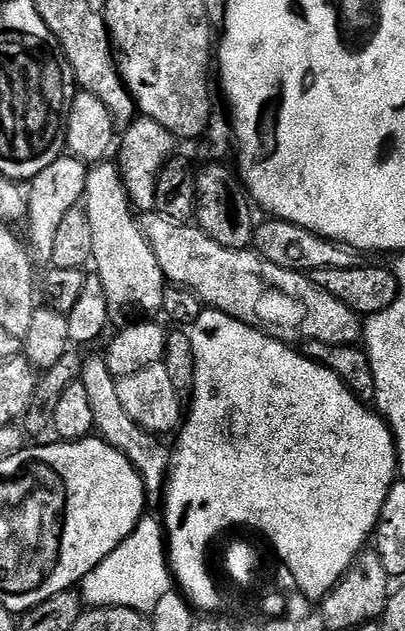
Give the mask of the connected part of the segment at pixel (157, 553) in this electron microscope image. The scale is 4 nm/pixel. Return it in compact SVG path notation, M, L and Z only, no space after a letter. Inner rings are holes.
M142 519L137 529L120 544L79 585L79 595L89 608L130 608L142 614L152 613L155 602L174 587L167 559L167 533L162 521Z

